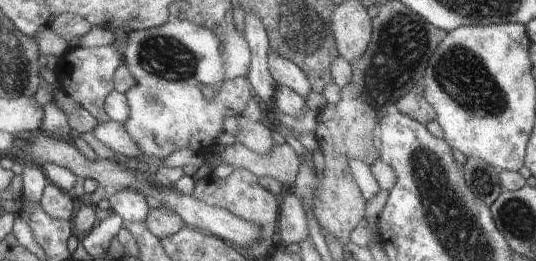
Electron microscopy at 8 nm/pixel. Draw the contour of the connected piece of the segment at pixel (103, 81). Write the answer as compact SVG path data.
M81 46L70 48L57 61L54 74L58 75L61 86L59 87L75 100L79 106L82 106L91 116L95 117L99 123L110 121L107 110L104 108L108 96L113 90L113 72L119 68L123 62L121 54L117 48L111 46L101 46L92 48L81 48Z

